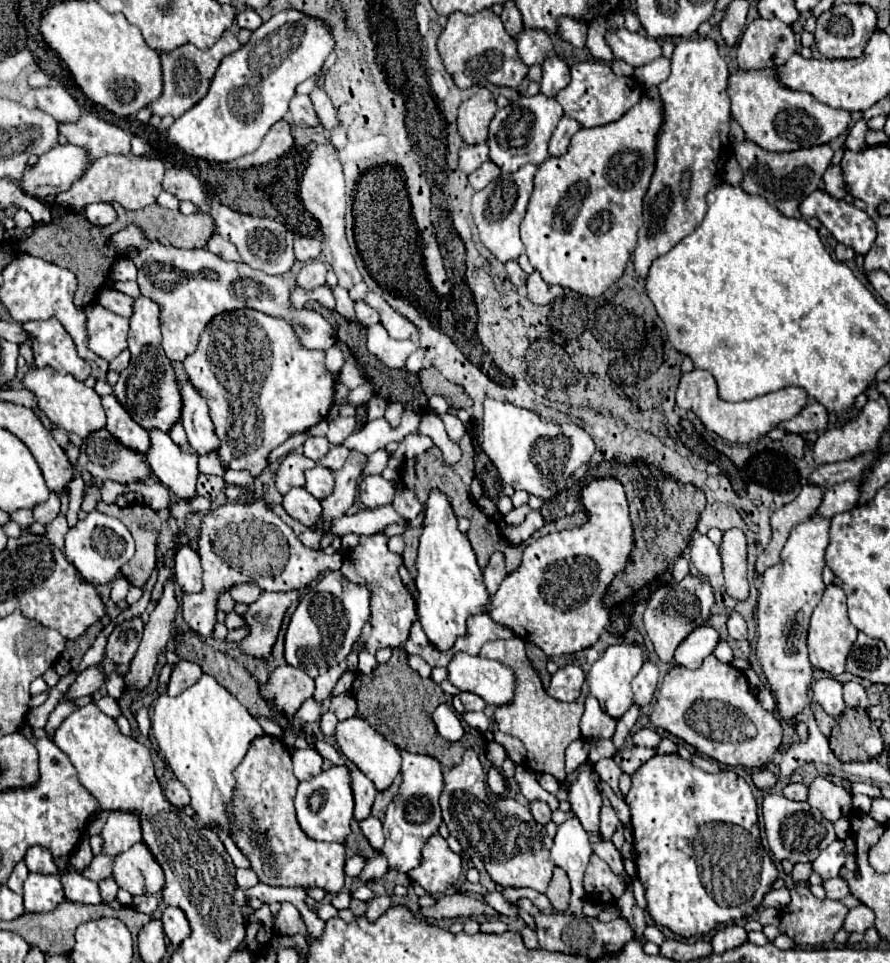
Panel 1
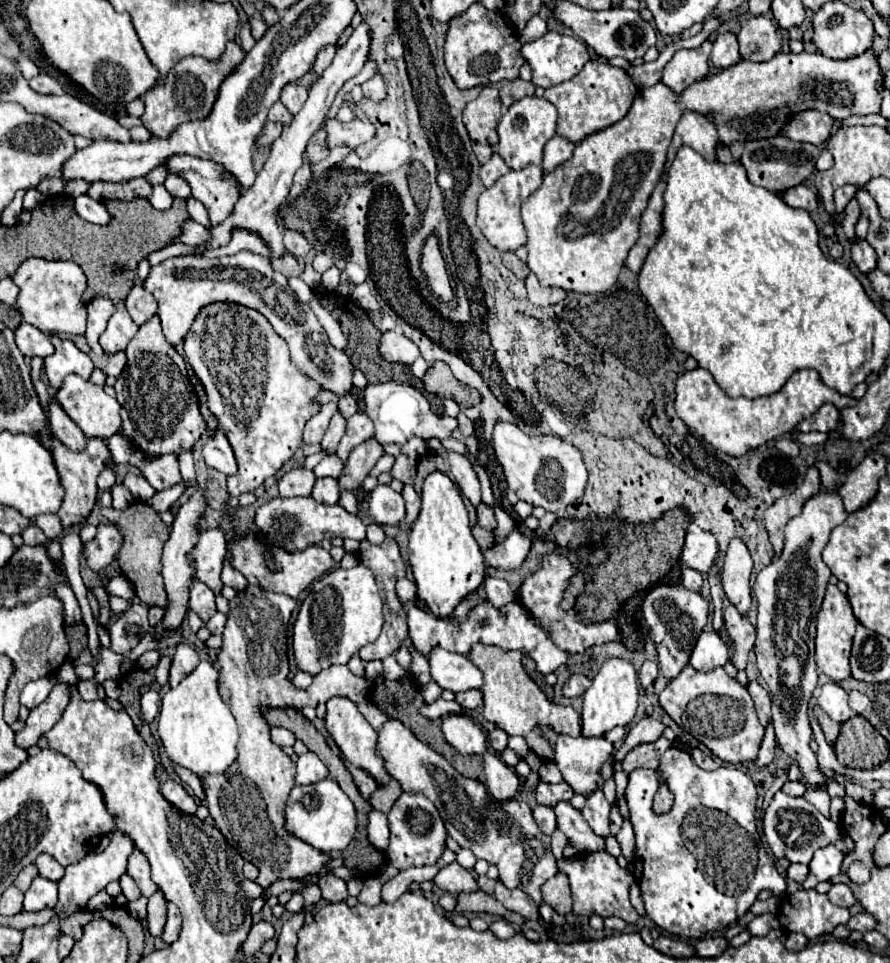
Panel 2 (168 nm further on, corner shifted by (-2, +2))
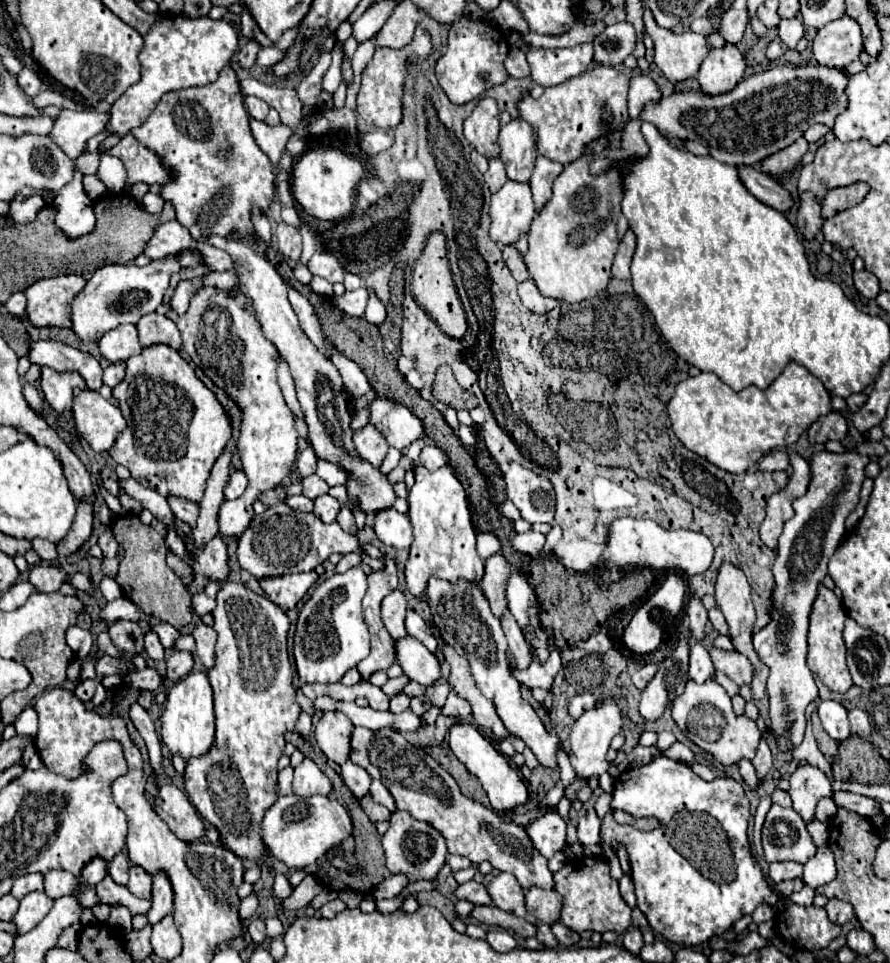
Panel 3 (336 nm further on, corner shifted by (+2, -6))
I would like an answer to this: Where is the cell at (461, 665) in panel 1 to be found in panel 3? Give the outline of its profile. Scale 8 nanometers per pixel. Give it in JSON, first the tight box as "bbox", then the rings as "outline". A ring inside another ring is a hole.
{"bbox":[395,635,441,687],"outline":[[[407,635],[399,643],[395,643],[395,649],[397,649],[397,659],[403,667],[403,673],[411,681],[417,681],[429,687],[441,679],[439,659],[423,643],[417,643],[417,639]]]}

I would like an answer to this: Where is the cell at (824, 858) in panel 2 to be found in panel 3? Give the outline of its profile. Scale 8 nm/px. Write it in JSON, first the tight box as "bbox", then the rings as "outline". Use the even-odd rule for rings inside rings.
{"bbox":[803,845,837,889],"outline":[[[823,845],[817,849],[815,857],[811,857],[807,863],[805,863],[805,873],[803,873],[803,881],[817,889],[821,885],[827,885],[831,883],[833,879],[837,877],[837,871],[835,871],[835,859],[833,859],[833,851]]]}

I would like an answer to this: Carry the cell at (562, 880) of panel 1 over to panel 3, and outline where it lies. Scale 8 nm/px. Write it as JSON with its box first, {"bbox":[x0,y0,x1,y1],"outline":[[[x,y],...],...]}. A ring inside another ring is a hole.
{"bbox":[525,887,563,925],"outline":[[[531,887],[529,891],[525,891],[525,903],[529,915],[533,915],[535,919],[547,925],[553,925],[555,921],[559,921],[563,895],[559,895],[555,889]]]}

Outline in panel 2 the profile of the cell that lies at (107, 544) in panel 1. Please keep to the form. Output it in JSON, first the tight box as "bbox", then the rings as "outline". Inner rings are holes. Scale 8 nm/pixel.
{"bbox":[83,525,123,573],"outline":[[[99,525],[97,537],[83,547],[83,553],[87,557],[89,567],[95,573],[101,573],[117,557],[121,547],[123,547],[123,535],[113,525]]]}

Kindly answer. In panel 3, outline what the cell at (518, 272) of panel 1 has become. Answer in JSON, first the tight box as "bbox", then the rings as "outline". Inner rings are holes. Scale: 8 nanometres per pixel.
{"bbox":[501,245,529,283],"outline":[[[503,245],[503,247],[501,247],[501,253],[503,253],[503,261],[505,261],[505,265],[509,267],[511,275],[515,277],[515,281],[517,281],[517,283],[527,281],[527,279],[529,279],[529,273],[527,273],[527,267],[525,267],[525,263],[523,263],[519,251],[517,251],[513,245]]]}

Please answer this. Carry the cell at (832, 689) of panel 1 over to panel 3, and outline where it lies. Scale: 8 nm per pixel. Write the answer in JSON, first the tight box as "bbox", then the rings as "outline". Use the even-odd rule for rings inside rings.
{"bbox":[819,701,851,741],"outline":[[[821,701],[819,703],[819,719],[821,719],[823,729],[835,741],[843,741],[851,735],[849,721],[847,721],[847,709],[839,701]]]}

